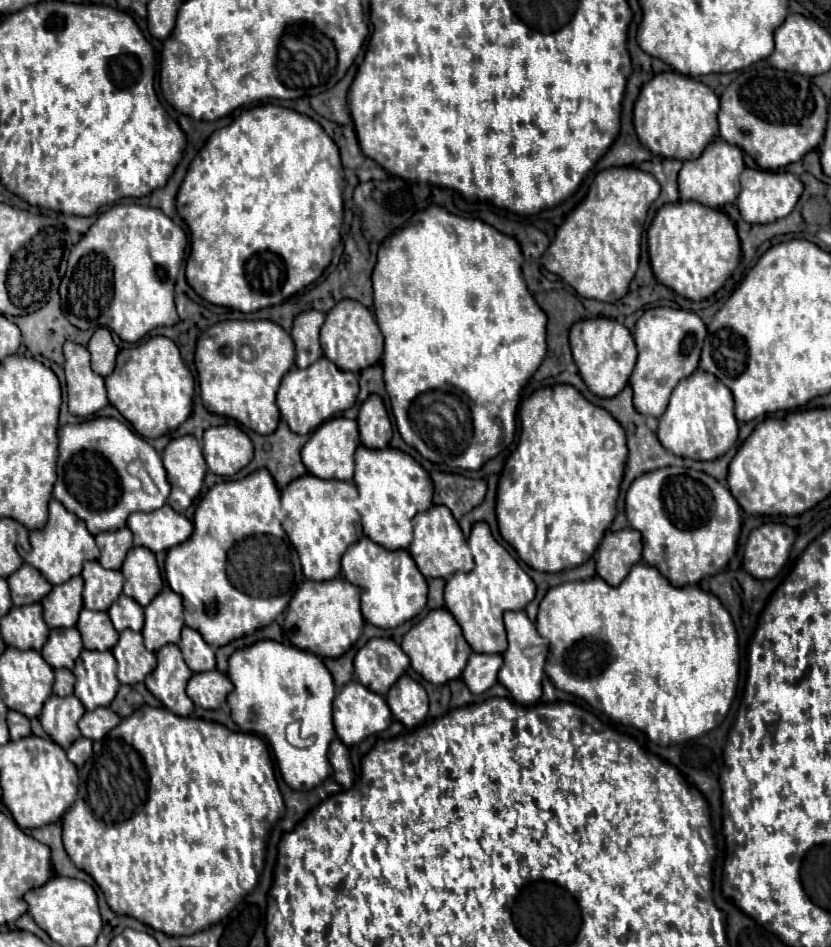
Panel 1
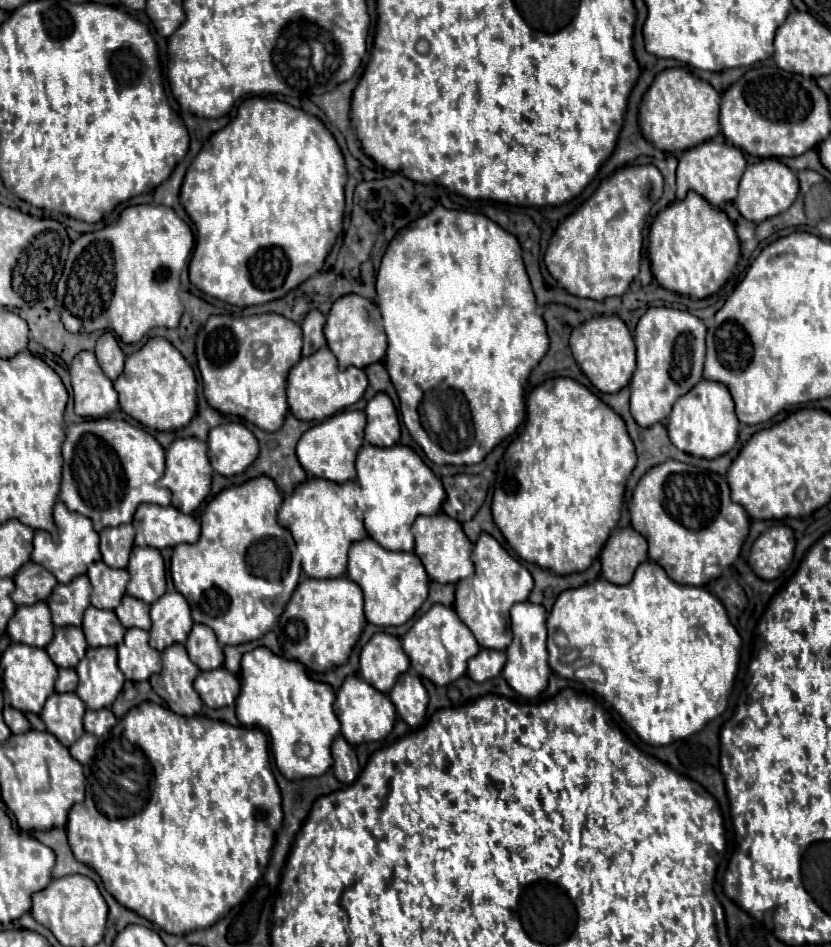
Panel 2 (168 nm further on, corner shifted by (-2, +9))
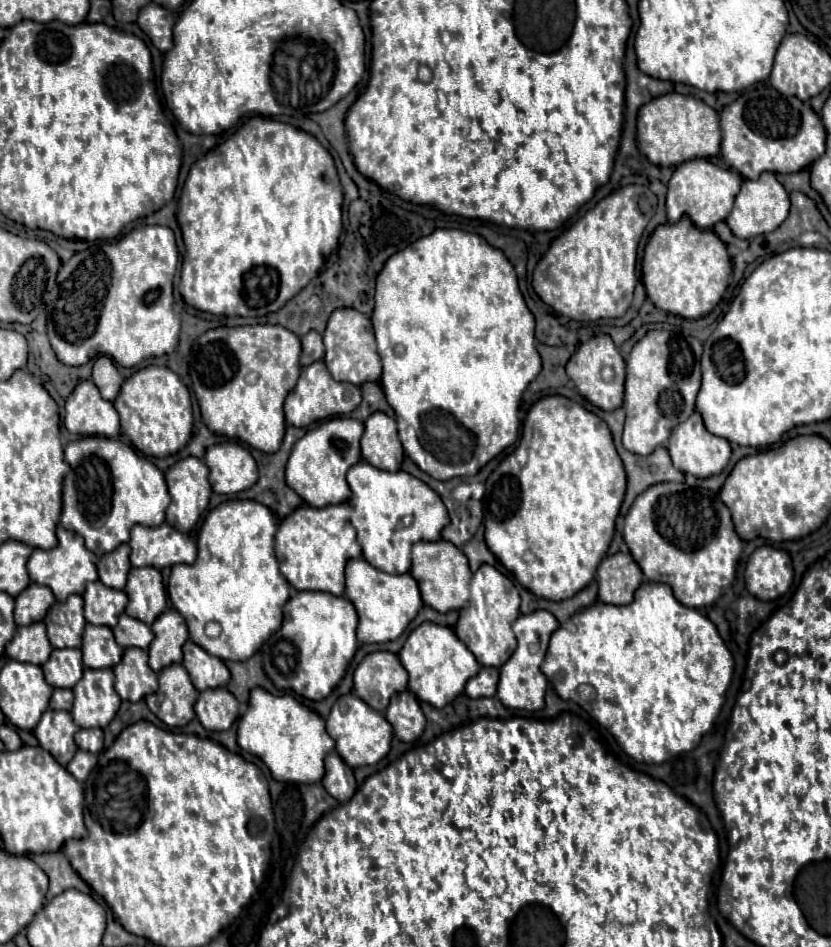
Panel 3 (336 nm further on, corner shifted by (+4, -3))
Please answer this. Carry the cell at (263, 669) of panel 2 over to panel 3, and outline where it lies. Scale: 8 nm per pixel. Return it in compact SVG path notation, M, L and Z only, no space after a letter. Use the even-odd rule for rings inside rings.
M261 686L251 688L247 710L239 718L237 742L245 752L259 756L275 780L301 784L315 784L323 778L325 754L335 748L335 740L325 732L325 720L317 712L297 702L291 694L273 696Z

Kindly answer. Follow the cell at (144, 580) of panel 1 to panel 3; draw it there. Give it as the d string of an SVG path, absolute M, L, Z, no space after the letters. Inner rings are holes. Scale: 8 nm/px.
M153 566L131 568L125 592L129 596L125 612L129 616L135 616L137 620L143 620L149 626L153 624L155 616L159 616L165 610L167 600L163 580L159 570Z

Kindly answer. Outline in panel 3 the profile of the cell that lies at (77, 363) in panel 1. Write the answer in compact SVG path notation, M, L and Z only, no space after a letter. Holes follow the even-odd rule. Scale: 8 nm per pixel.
M81 380L75 390L67 396L65 406L65 428L79 436L117 436L119 434L119 414L109 400L103 400L97 386L91 380Z

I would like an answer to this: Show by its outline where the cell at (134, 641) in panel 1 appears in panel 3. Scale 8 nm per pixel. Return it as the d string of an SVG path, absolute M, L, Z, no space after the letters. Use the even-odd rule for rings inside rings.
M127 648L115 670L115 690L123 700L139 702L157 688L157 672L147 664L147 652Z

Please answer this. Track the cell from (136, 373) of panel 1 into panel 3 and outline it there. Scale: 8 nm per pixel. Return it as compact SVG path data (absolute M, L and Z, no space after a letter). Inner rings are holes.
M147 366L137 370L121 386L113 402L121 418L121 430L145 454L167 456L181 450L191 438L193 412L191 394L179 376L167 366Z

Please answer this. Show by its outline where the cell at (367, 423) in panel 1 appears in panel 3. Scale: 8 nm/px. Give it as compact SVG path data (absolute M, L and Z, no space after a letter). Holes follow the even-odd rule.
M375 412L365 420L361 438L361 456L381 470L399 470L403 460L403 446L397 436L397 424L383 412Z

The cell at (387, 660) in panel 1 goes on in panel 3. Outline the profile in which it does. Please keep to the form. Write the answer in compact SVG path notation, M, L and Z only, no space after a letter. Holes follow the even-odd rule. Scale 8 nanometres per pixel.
M379 650L361 660L355 668L353 682L353 692L357 692L361 700L367 700L367 704L379 712L385 712L389 698L395 692L407 690L407 670L397 654Z

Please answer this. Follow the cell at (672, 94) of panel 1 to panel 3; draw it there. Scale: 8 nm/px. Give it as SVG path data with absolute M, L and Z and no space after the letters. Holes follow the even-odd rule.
M667 92L643 104L637 114L637 146L657 166L677 166L693 158L709 158L719 152L721 128L717 112L703 100L679 92Z

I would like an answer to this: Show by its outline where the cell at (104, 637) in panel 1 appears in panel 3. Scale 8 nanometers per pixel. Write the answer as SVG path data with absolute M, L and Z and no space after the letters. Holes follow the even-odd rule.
M87 624L81 642L83 664L87 668L113 668L123 654L123 648L115 644L113 632L107 626Z

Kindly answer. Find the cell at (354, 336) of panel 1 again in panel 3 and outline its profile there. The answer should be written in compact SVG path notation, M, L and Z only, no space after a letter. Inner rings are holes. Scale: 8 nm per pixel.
M337 308L327 322L327 328L323 332L325 342L325 358L331 376L337 382L351 382L355 386L361 386L363 382L377 382L381 376L381 360L375 346L373 326L371 320L361 314L355 308Z

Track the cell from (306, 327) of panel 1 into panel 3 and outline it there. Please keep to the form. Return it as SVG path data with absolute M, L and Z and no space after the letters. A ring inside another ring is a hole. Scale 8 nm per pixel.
M311 330L307 332L303 338L301 338L301 346L303 346L303 352L301 352L301 366L309 366L313 364L315 360L321 360L323 358L323 338L319 332Z

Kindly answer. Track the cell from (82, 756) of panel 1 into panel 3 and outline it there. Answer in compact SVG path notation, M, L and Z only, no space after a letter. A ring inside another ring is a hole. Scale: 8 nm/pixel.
M79 750L79 752L73 756L73 760L67 764L67 770L69 770L79 782L83 782L83 780L89 776L91 768L95 766L95 760L97 760L95 754Z

